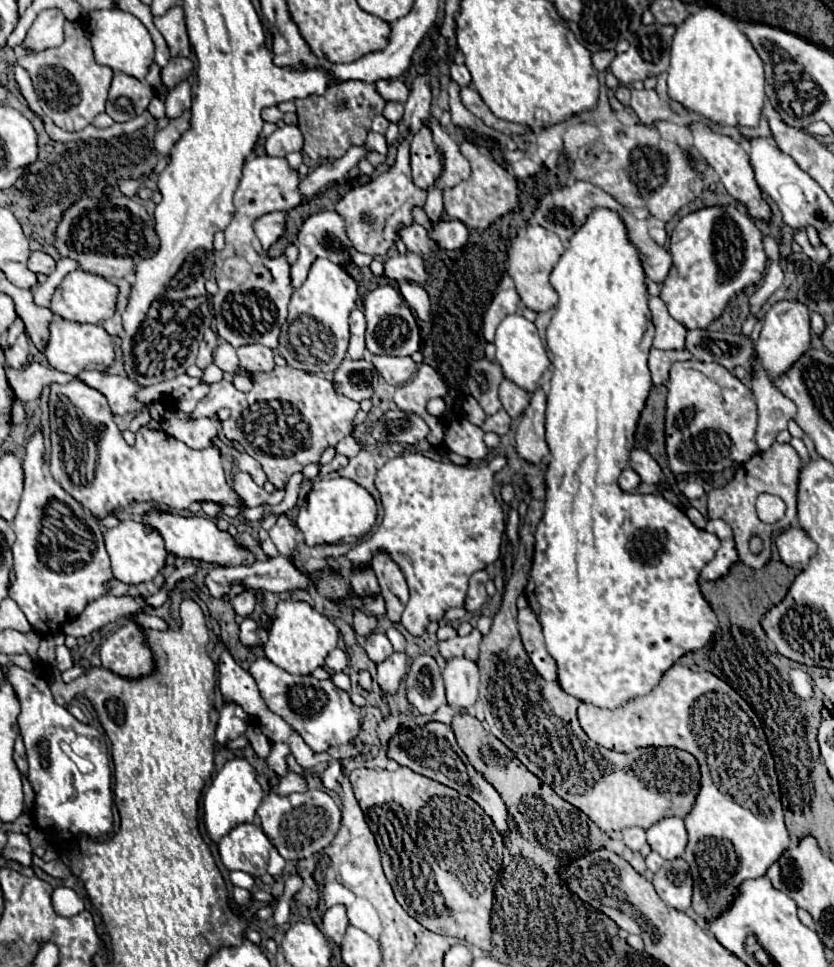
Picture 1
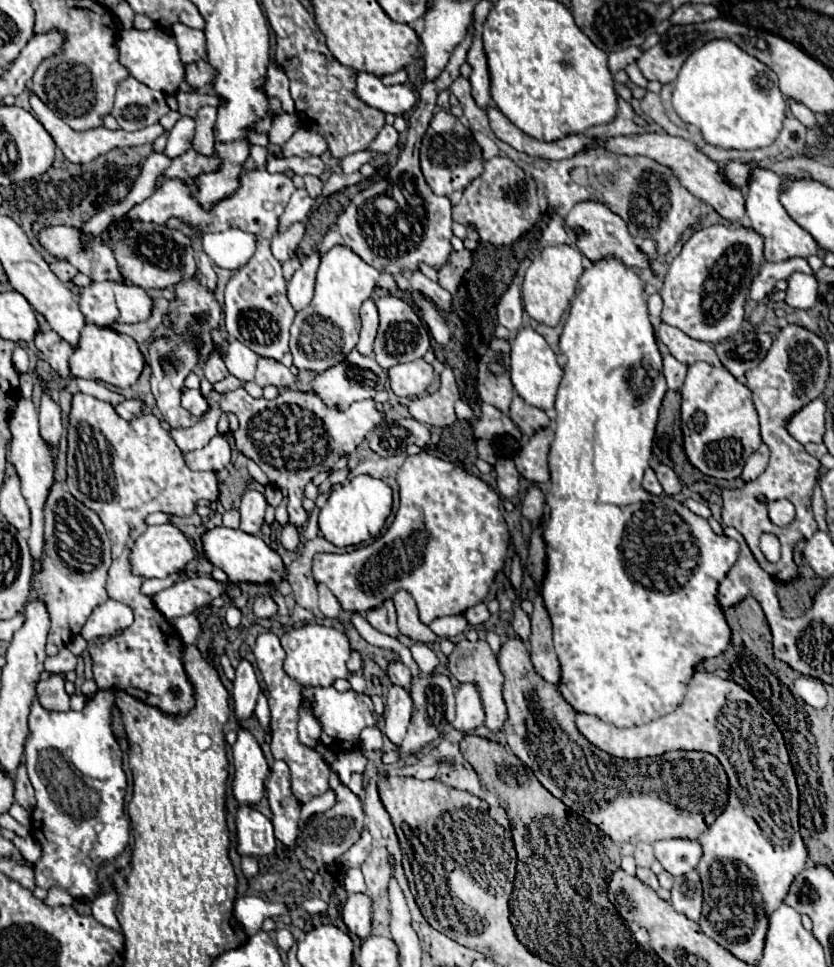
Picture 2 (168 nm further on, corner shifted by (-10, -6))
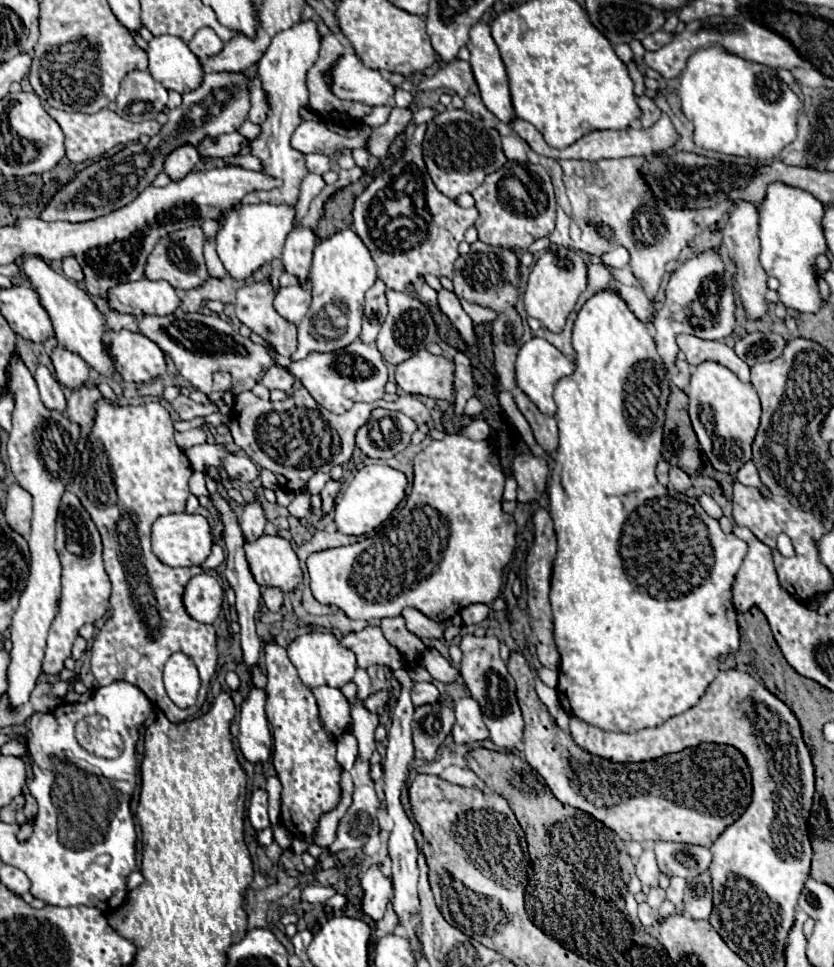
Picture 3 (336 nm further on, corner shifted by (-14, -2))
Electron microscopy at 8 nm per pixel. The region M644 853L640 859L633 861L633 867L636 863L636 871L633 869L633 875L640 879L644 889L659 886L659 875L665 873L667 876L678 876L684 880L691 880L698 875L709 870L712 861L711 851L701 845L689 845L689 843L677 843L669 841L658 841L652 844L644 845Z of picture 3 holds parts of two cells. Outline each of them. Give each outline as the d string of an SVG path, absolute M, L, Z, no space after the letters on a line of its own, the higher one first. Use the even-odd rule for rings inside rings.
M658 841L653 850L661 873L691 880L709 870L711 851L701 845Z
M652 844L644 845L644 853L640 855L640 859L633 861L633 867L636 863L636 871L633 869L633 875L640 879L641 885L644 889L659 886L659 875L661 874L660 868L658 867L656 855L653 850Z

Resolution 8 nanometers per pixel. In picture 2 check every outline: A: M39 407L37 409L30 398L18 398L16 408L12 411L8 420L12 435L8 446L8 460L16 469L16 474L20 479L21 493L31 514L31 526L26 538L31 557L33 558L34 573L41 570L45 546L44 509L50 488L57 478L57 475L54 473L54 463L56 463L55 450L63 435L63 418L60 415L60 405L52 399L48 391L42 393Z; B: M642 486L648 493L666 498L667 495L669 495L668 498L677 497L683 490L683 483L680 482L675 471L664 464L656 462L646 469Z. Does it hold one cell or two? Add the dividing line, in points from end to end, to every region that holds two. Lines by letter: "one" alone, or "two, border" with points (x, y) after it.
A: two, border (37, 409), (39, 434), (55, 448)
B: two, border (652, 465), (657, 481), (664, 496)

